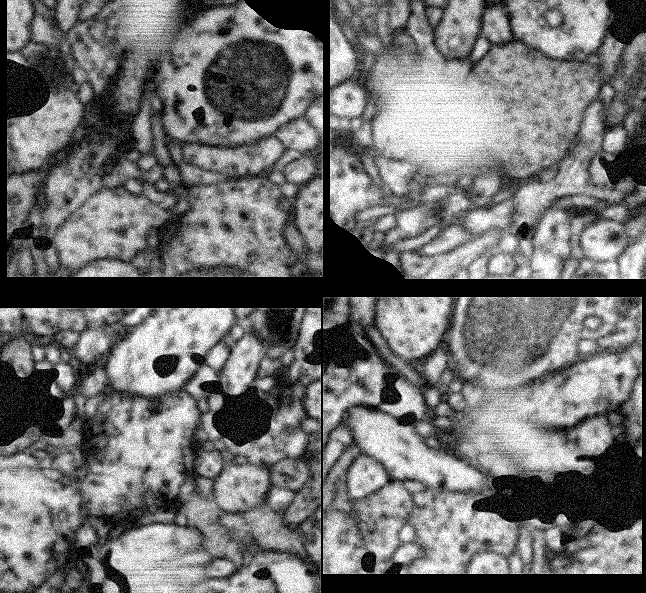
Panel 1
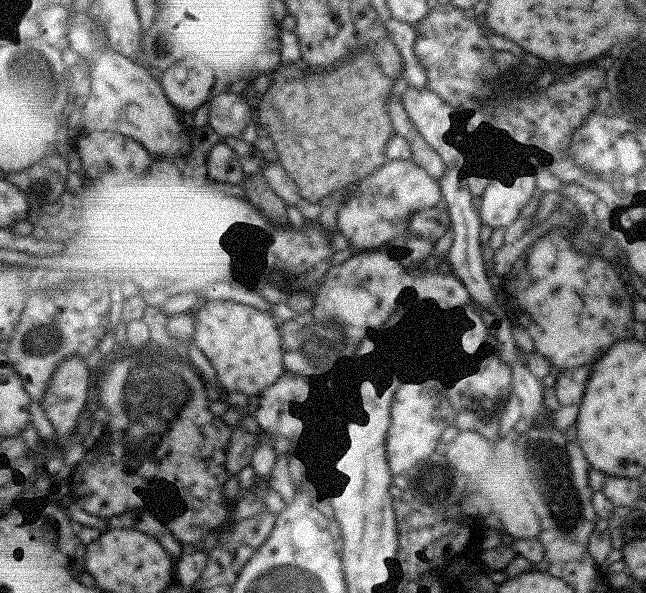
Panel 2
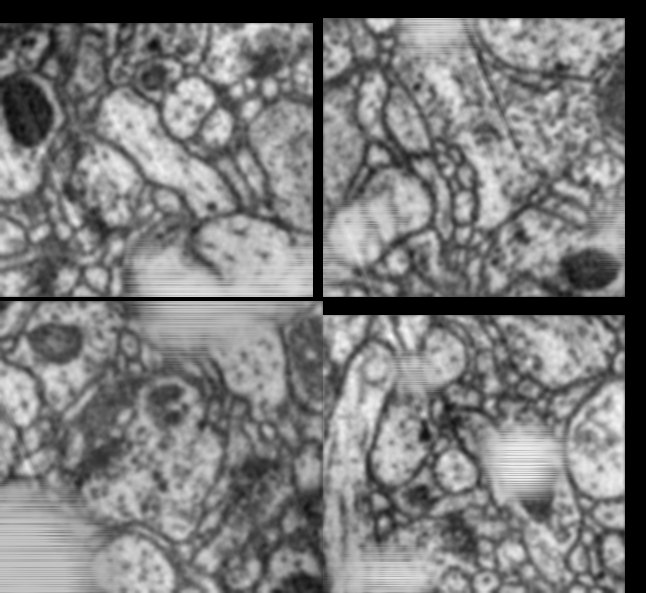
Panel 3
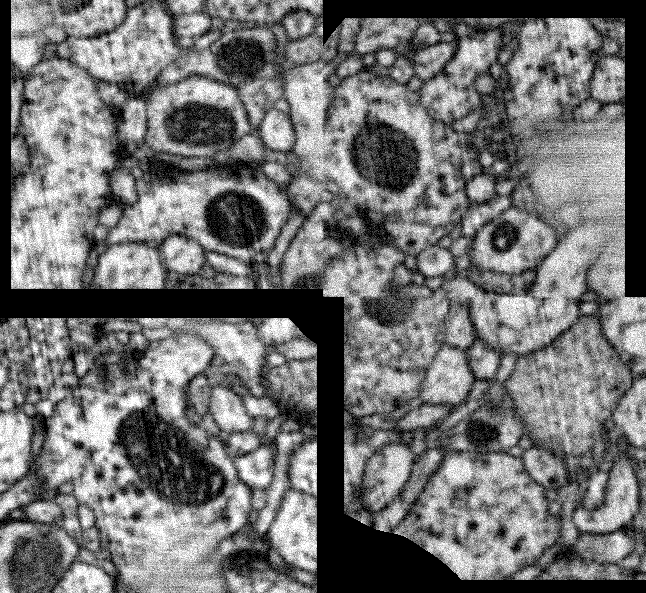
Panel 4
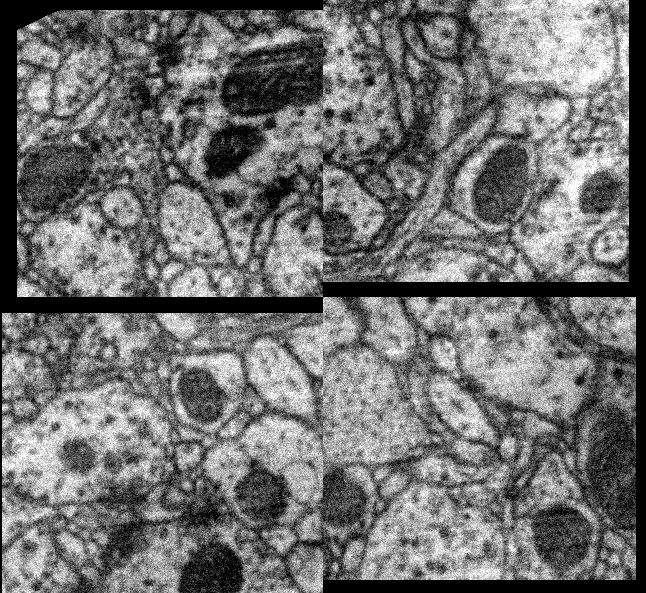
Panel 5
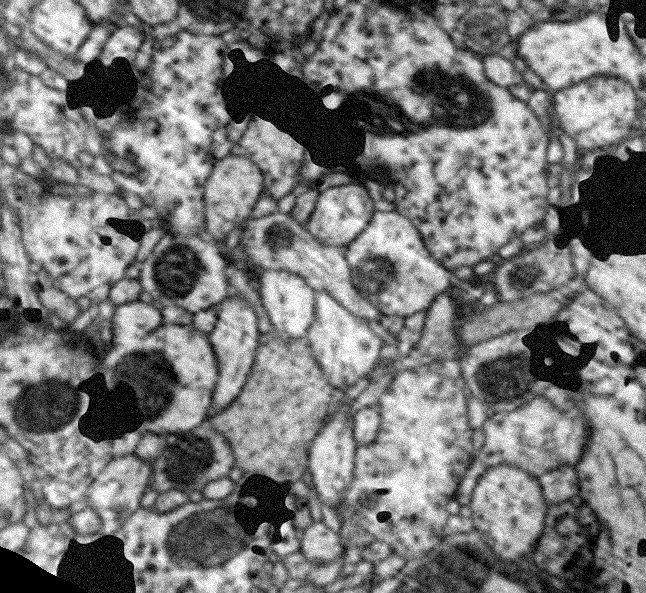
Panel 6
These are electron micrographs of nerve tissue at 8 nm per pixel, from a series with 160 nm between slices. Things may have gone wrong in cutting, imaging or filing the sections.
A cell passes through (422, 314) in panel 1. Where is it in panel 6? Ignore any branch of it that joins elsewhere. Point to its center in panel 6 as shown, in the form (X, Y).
(388, 265)

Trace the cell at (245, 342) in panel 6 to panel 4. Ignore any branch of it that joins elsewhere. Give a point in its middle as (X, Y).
(559, 281)

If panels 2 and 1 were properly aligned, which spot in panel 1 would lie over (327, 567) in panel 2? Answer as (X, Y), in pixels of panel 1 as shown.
(187, 75)

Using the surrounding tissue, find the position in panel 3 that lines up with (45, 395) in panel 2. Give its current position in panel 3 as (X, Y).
(45, 399)

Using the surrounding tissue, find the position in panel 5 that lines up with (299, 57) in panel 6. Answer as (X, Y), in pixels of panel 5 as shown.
(150, 158)

